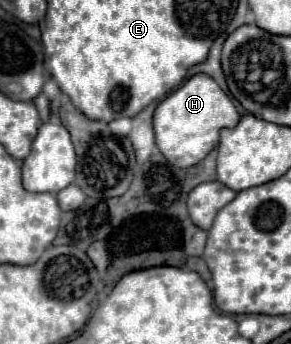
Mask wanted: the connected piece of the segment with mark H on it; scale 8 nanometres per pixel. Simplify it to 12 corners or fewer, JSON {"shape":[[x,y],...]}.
{"shape":[[198,73],[154,111],[174,167],[200,163],[240,113]]}

